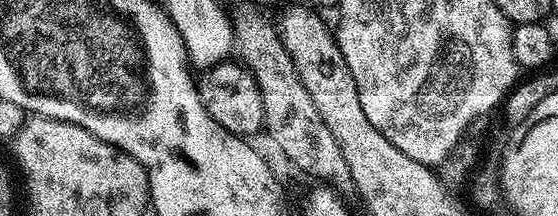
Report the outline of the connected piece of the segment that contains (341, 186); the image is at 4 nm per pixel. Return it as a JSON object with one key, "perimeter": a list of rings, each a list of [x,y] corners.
{"perimeter":[[[251,16],[242,22],[240,28],[234,31],[233,48],[243,67],[250,70],[257,86],[261,90],[261,106],[265,106],[263,127],[266,135],[271,135],[273,143],[279,147],[279,152],[295,168],[300,168],[307,176],[312,176],[315,182],[324,182],[340,193],[350,193],[355,187],[353,178],[349,174],[349,166],[345,166],[345,158],[341,154],[341,146],[333,134],[329,134],[329,126],[325,126],[325,118],[317,110],[309,90],[305,90],[305,82],[297,74],[297,66],[293,66],[293,58],[289,58],[289,50],[285,50],[283,39],[279,37],[279,28],[259,16]]]}

